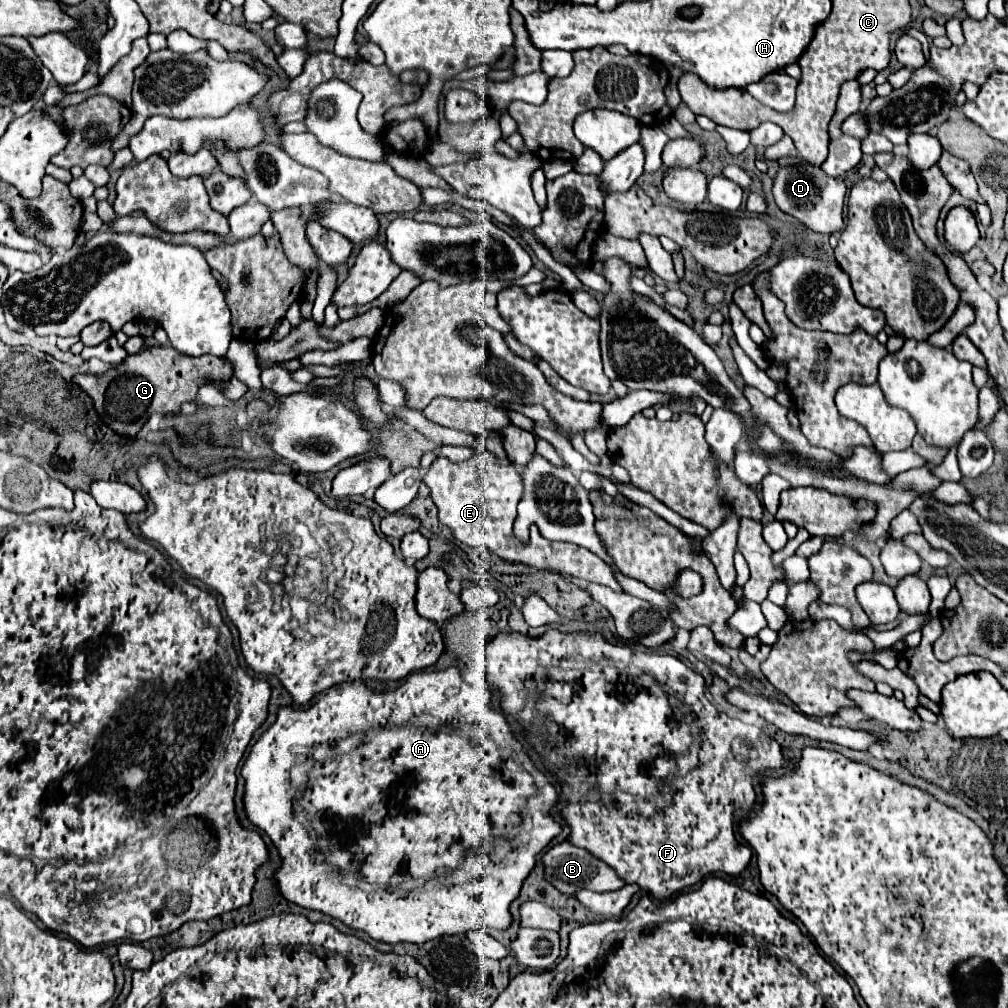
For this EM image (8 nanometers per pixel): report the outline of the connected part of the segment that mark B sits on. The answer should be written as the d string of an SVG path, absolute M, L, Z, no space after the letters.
M570 842L558 844L550 848L544 854L544 868L546 868L546 880L552 882L560 892L564 894L576 894L578 890L594 890L594 892L608 892L608 890L620 890L626 882L616 874L614 868L610 868L600 858L592 856L588 850L572 846Z

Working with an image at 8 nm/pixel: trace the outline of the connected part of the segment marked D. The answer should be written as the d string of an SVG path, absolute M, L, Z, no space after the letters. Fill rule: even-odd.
M800 162L796 166L780 166L780 170L774 176L772 194L776 206L782 212L800 220L806 228L820 234L834 234L844 230L842 206L846 196L846 184L838 178L824 174L820 166L812 166L808 162Z

